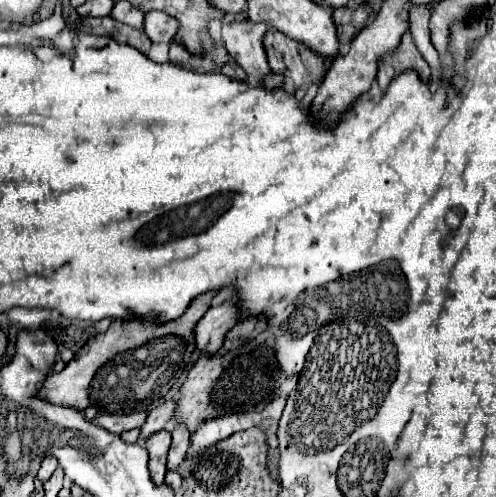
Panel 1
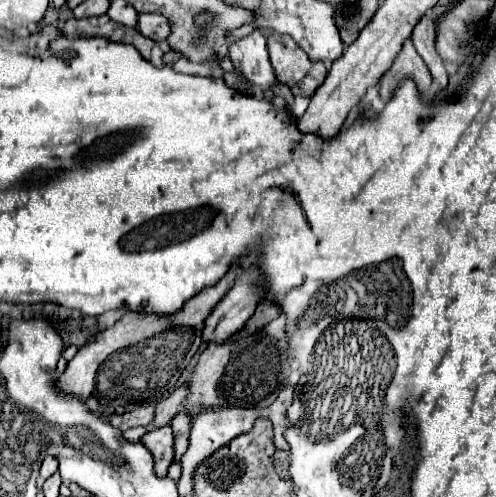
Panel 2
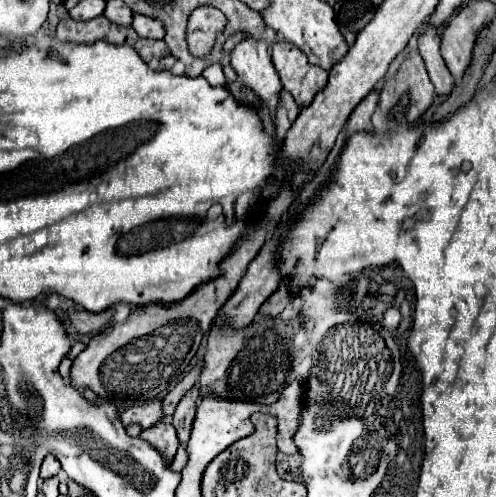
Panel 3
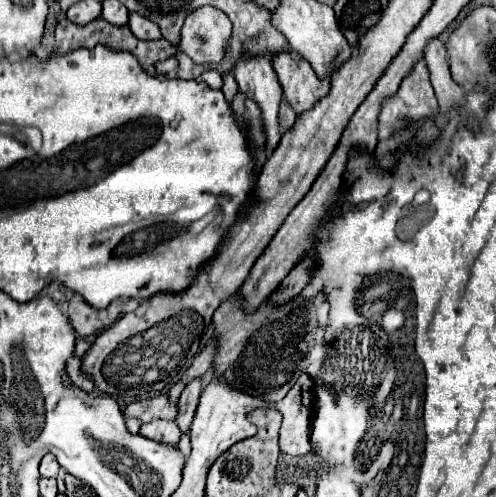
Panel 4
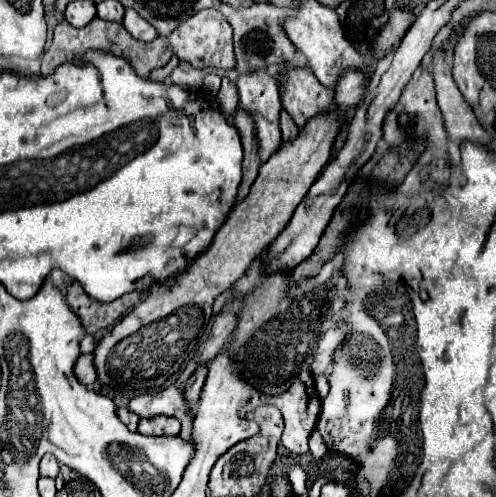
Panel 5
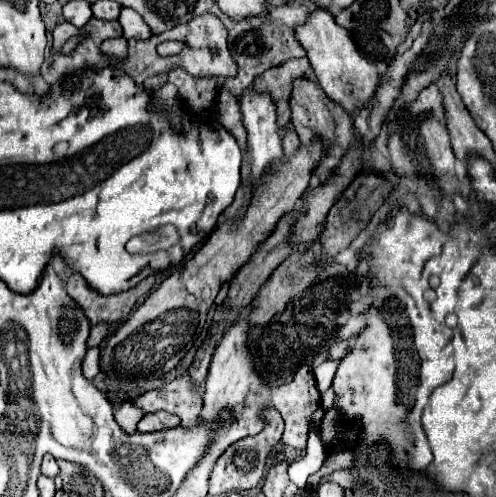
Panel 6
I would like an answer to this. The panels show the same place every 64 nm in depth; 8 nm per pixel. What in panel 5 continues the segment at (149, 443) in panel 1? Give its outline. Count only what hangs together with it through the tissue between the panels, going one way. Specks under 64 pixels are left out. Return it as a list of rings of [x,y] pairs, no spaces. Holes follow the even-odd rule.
[[[152,416],[152,418],[142,418],[138,424],[140,434],[148,436],[160,436],[160,434],[178,434],[180,432],[180,420],[174,416]]]

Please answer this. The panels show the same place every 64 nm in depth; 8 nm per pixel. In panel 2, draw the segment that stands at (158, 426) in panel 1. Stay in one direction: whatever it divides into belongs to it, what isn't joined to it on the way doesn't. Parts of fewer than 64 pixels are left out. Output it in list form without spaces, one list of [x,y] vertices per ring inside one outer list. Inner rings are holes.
[[[182,384],[180,388],[176,388],[168,398],[164,398],[158,406],[156,406],[156,418],[154,422],[146,428],[146,430],[154,430],[158,426],[166,426],[178,412],[178,406],[186,400],[188,396],[188,384]]]

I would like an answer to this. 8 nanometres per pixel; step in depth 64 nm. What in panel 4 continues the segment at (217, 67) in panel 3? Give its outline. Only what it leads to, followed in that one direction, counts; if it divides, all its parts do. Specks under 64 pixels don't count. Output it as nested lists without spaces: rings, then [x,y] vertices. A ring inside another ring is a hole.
[[[216,70],[205,71],[201,75],[201,80],[205,82],[210,88],[219,90],[223,86],[223,78]]]

